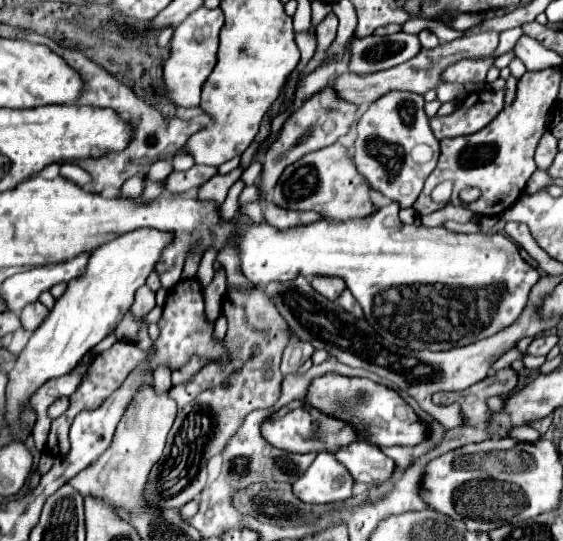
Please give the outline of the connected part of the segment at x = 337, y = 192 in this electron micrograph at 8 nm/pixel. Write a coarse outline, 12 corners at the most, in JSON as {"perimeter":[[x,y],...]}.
{"perimeter":[[338,142],[286,166],[272,202],[332,220],[374,212]]}

